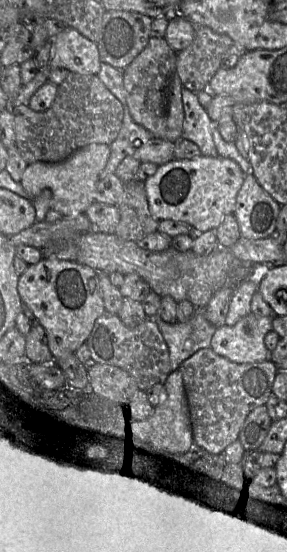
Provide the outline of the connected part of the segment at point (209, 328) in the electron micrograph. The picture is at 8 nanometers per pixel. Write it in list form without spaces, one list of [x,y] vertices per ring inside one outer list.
[[[197,310],[187,322],[174,324],[163,321],[159,316],[155,321],[169,350],[171,370],[202,348],[208,348],[217,329],[205,317],[203,310]]]

